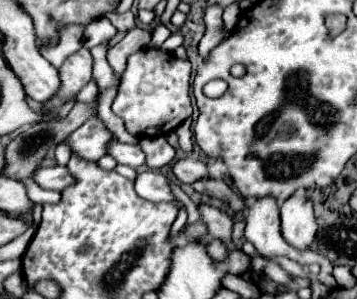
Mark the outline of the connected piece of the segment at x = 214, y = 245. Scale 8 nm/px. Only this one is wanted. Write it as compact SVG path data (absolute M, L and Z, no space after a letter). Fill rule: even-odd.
M210 239L210 241L206 243L206 251L208 251L208 255L210 255L214 261L218 261L218 263L222 263L222 261L228 259L228 247L224 245L222 239Z

